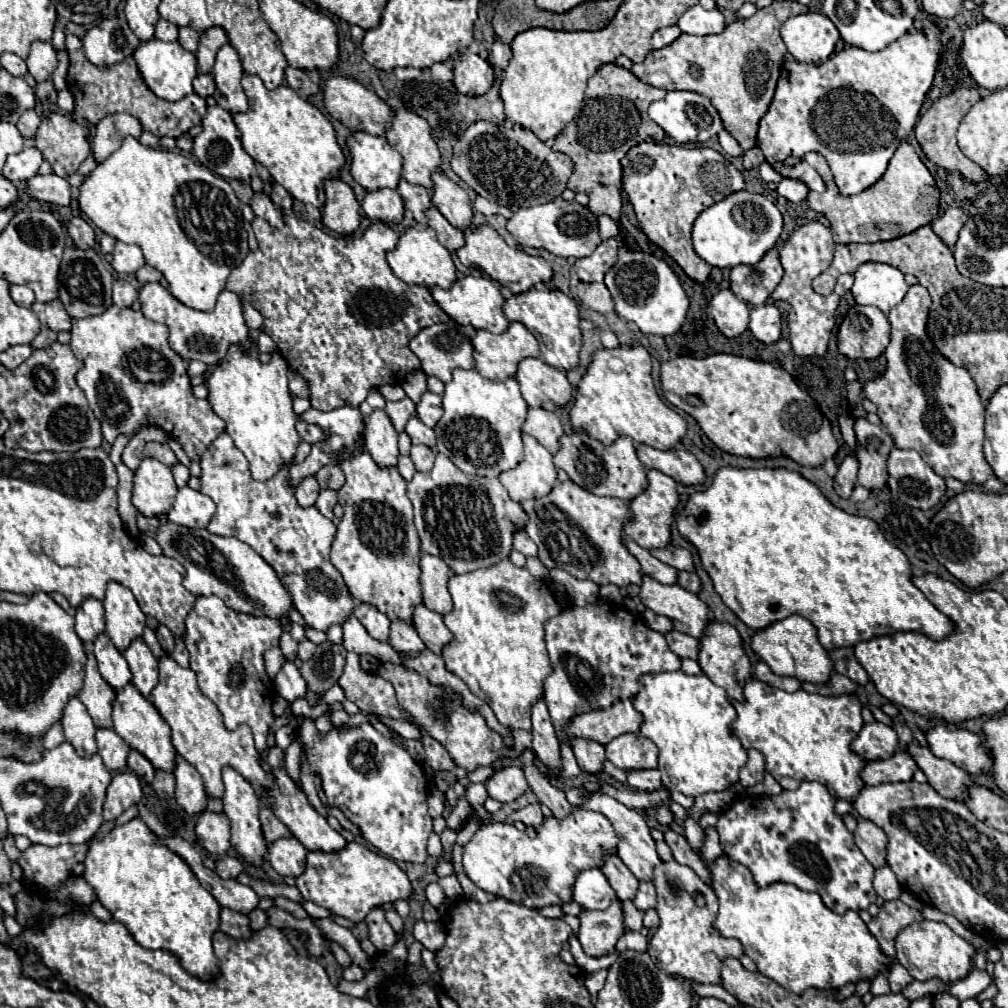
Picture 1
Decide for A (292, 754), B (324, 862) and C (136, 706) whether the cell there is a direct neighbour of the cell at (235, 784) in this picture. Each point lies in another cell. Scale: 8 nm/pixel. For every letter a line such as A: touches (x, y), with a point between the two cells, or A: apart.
A: apart
B: apart
C: apart

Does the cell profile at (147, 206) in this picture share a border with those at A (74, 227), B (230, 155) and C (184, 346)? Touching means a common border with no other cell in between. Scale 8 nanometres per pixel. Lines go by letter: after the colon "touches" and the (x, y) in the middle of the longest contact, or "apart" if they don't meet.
A: touches (86, 217)
B: touches (208, 168)
C: touches (191, 306)

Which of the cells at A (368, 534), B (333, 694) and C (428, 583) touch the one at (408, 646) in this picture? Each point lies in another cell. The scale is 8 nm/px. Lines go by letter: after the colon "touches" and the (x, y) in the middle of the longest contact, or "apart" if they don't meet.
A: touches (403, 621)
B: apart
C: apart

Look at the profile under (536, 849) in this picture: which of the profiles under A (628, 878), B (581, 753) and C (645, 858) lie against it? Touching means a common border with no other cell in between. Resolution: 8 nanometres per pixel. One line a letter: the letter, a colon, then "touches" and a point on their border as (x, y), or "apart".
A: touches (605, 860)
B: apart
C: touches (610, 822)

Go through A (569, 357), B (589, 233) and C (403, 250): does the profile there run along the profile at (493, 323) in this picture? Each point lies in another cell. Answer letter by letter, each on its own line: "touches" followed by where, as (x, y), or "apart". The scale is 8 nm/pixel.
A: touches (504, 313)
B: apart
C: touches (445, 288)

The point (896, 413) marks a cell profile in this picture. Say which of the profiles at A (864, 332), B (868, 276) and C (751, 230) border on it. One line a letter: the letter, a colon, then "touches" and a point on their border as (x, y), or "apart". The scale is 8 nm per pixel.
A: touches (889, 332)
B: touches (899, 302)
C: apart

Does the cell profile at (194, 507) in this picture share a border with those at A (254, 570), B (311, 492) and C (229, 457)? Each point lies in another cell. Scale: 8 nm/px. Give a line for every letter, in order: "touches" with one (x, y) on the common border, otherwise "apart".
A: touches (182, 525)
B: apart
C: touches (214, 504)

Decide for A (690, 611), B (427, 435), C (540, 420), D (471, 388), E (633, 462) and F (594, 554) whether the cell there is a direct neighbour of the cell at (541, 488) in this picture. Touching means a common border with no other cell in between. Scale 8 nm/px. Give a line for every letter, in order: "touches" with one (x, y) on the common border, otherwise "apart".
A: apart
B: apart
C: touches (538, 442)
D: touches (519, 462)
E: touches (553, 462)
F: touches (548, 493)

